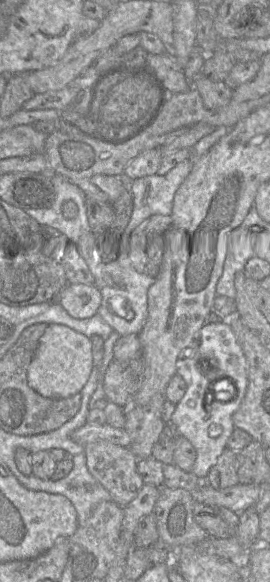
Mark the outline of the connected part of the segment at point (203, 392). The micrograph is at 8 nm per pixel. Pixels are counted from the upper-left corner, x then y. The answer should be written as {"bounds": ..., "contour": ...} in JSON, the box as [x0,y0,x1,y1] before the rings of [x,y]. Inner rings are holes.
{"bounds":[170,321,248,481],"contour":[[[229,321],[225,322],[207,322],[205,325],[196,333],[195,339],[192,342],[191,346],[189,346],[189,350],[185,350],[183,355],[178,359],[176,364],[176,373],[177,375],[180,375],[185,383],[186,383],[186,392],[182,399],[175,405],[174,413],[171,417],[170,424],[176,429],[176,431],[179,433],[180,436],[185,437],[187,440],[190,441],[190,443],[193,445],[193,447],[196,450],[196,460],[195,463],[191,469],[191,473],[193,473],[198,479],[201,481],[205,481],[210,469],[213,467],[213,465],[216,463],[218,457],[221,455],[221,453],[227,448],[227,441],[229,437],[231,436],[235,426],[233,424],[233,415],[238,410],[238,408],[241,405],[241,402],[245,396],[247,386],[248,386],[248,378],[247,378],[247,368],[246,368],[246,358],[244,355],[244,352],[234,334],[234,331],[232,330]],[[222,381],[227,381],[229,385],[231,386],[233,392],[235,392],[235,396],[230,401],[218,401],[215,399],[212,399],[211,395],[211,386],[213,384],[221,383]]]}

